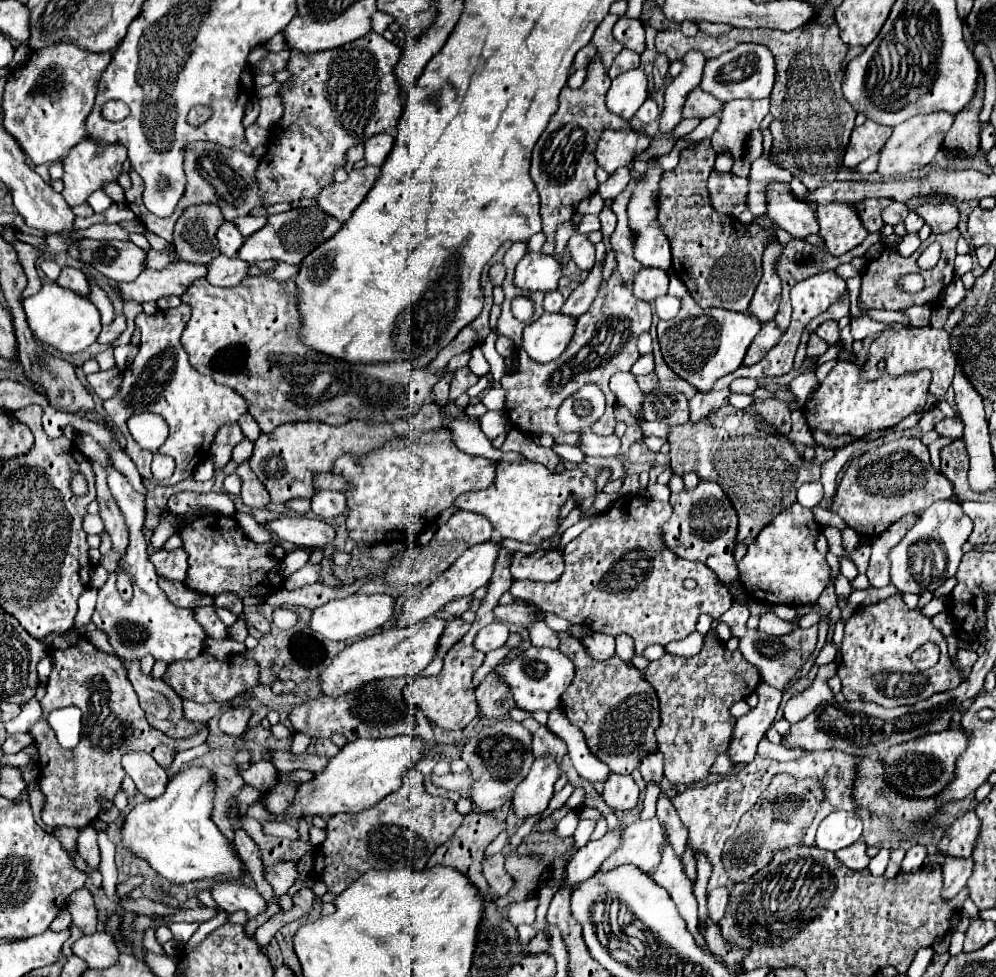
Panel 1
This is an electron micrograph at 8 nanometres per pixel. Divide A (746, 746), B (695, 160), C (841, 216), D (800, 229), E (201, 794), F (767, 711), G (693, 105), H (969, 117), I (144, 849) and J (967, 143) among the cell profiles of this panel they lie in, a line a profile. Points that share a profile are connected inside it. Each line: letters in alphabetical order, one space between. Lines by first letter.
A F
B
C
D
E I
G
H J

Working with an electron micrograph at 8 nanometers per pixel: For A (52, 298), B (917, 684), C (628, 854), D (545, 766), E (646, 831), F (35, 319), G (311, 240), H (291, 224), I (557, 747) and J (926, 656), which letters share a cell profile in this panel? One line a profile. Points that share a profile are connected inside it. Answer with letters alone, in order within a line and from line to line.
A F
B
C E
D
G H
I
J

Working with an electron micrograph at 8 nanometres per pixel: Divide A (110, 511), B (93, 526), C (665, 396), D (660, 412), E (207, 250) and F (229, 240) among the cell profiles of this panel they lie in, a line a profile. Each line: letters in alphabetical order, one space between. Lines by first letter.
A
B
C D
E
F

